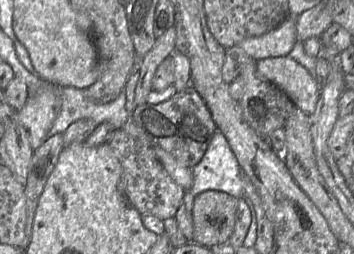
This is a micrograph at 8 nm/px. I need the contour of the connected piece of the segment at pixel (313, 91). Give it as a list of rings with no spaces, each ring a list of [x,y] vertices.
[[[289,56],[268,57],[257,61],[257,69],[293,101],[297,108],[312,114],[321,95],[321,87],[308,70]]]

